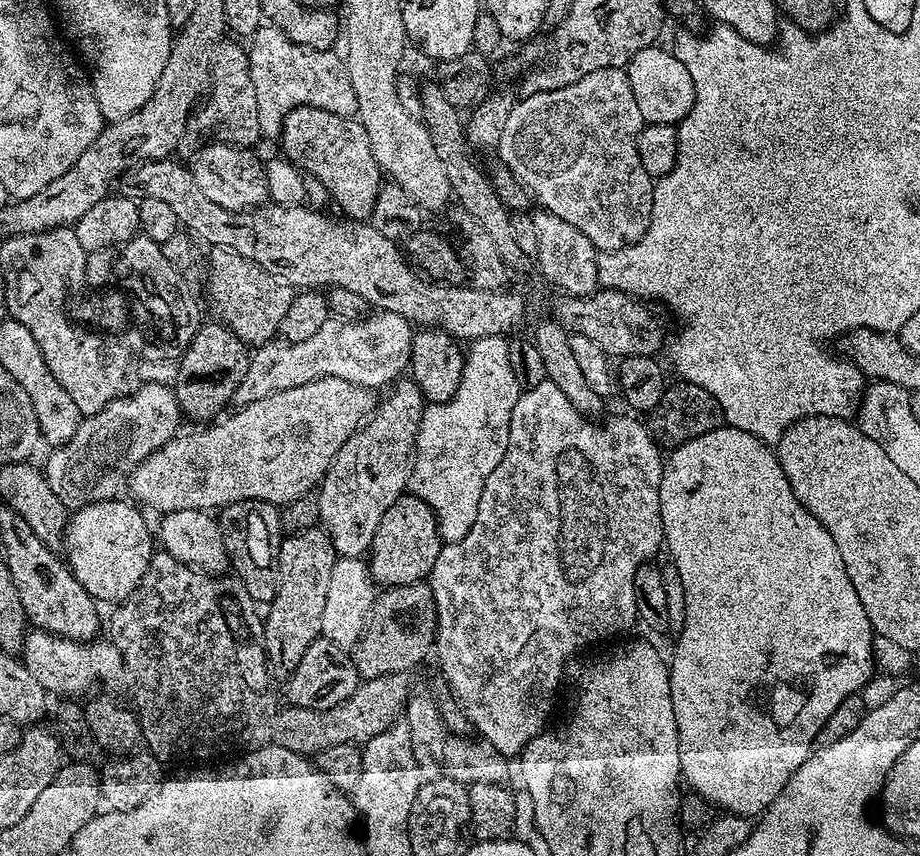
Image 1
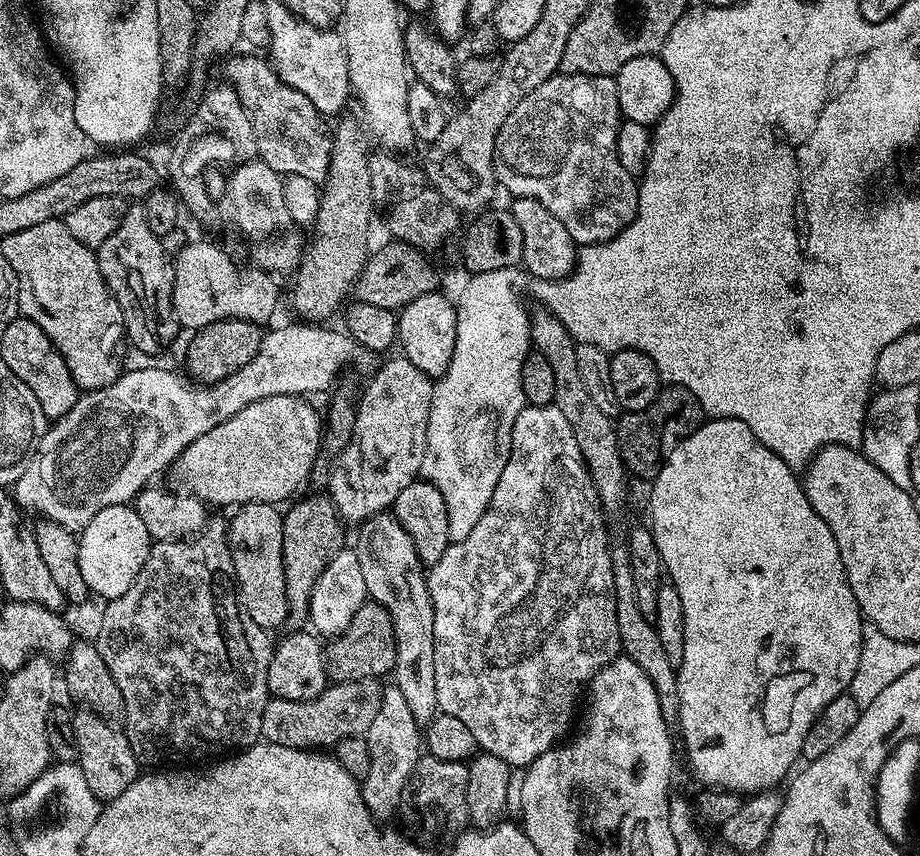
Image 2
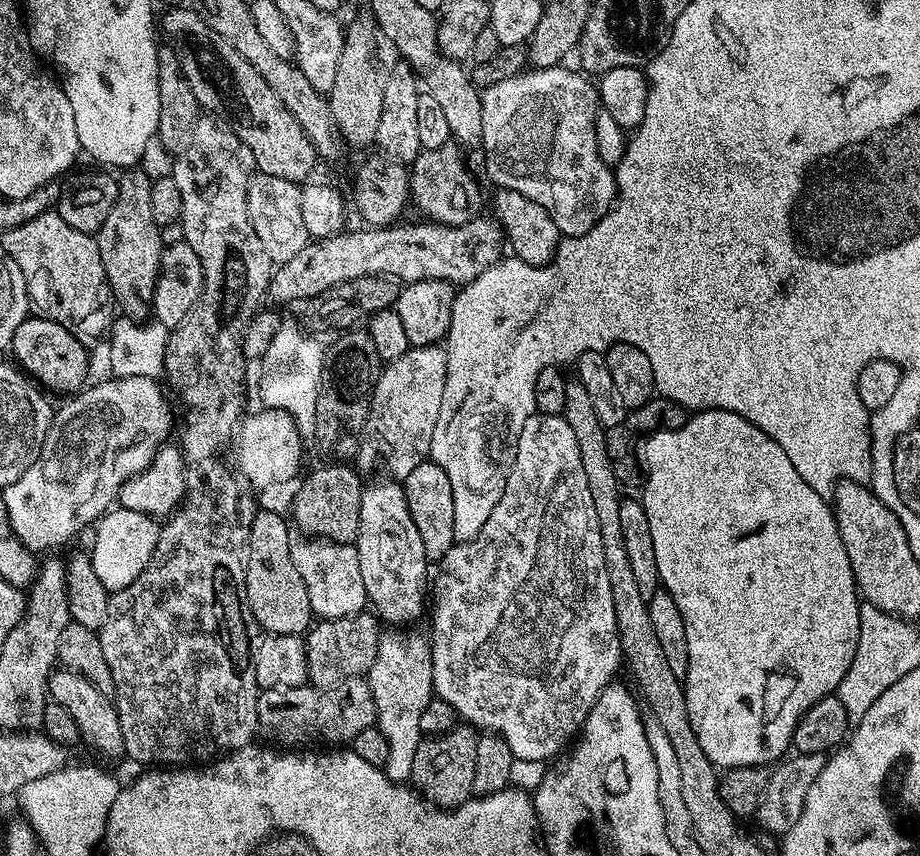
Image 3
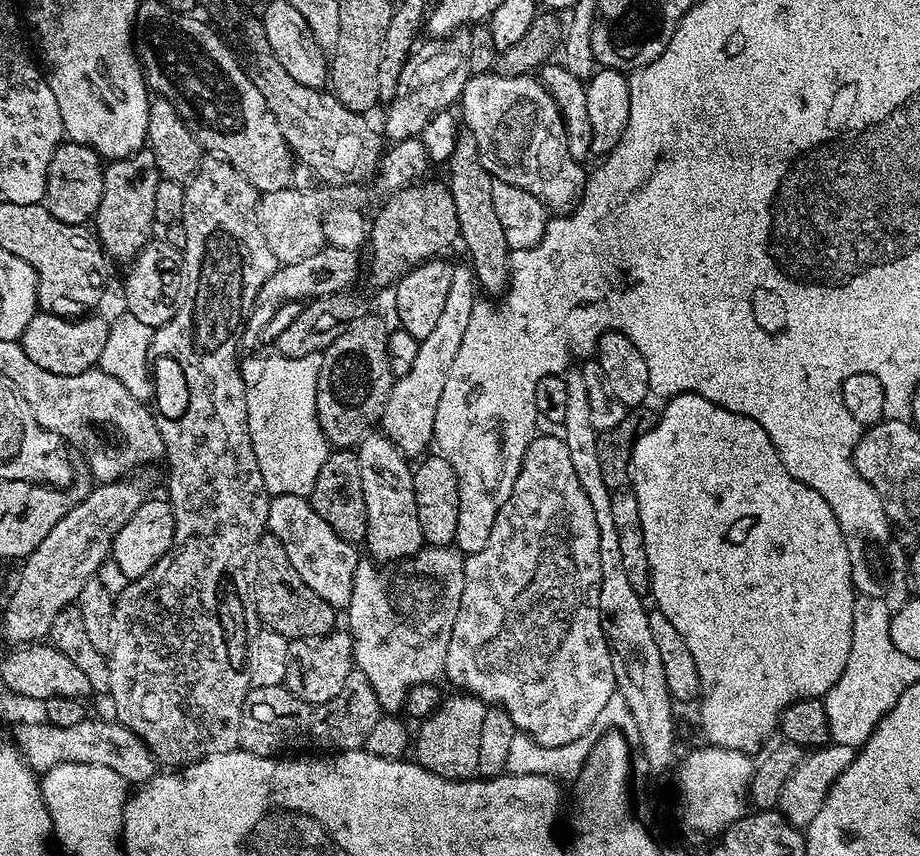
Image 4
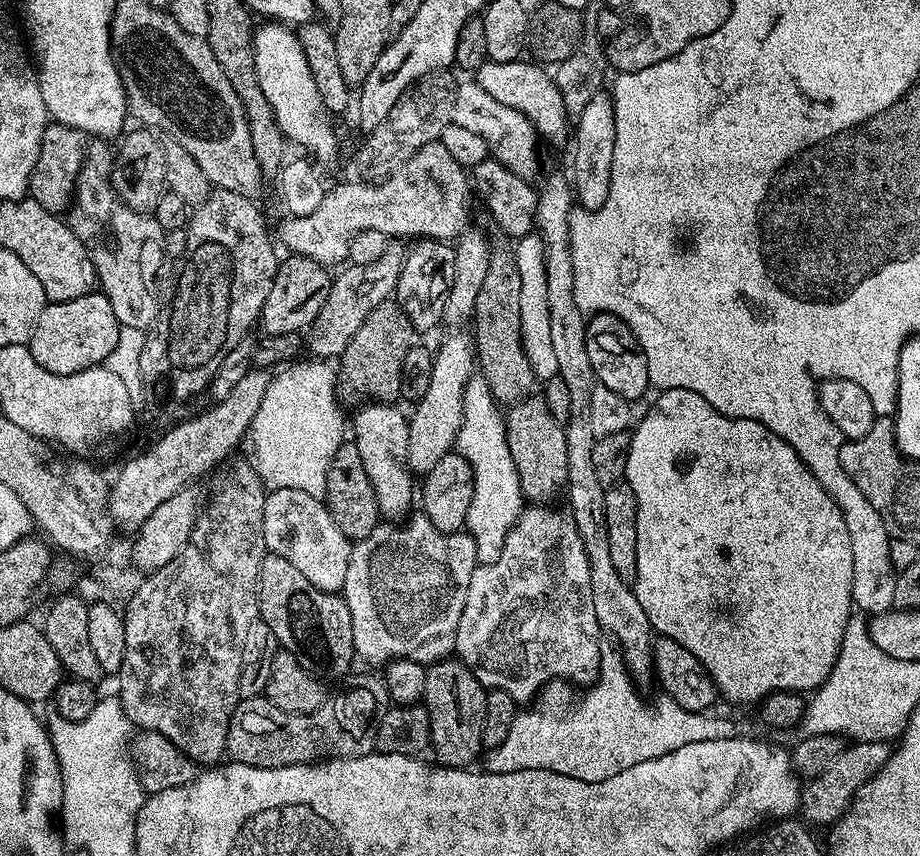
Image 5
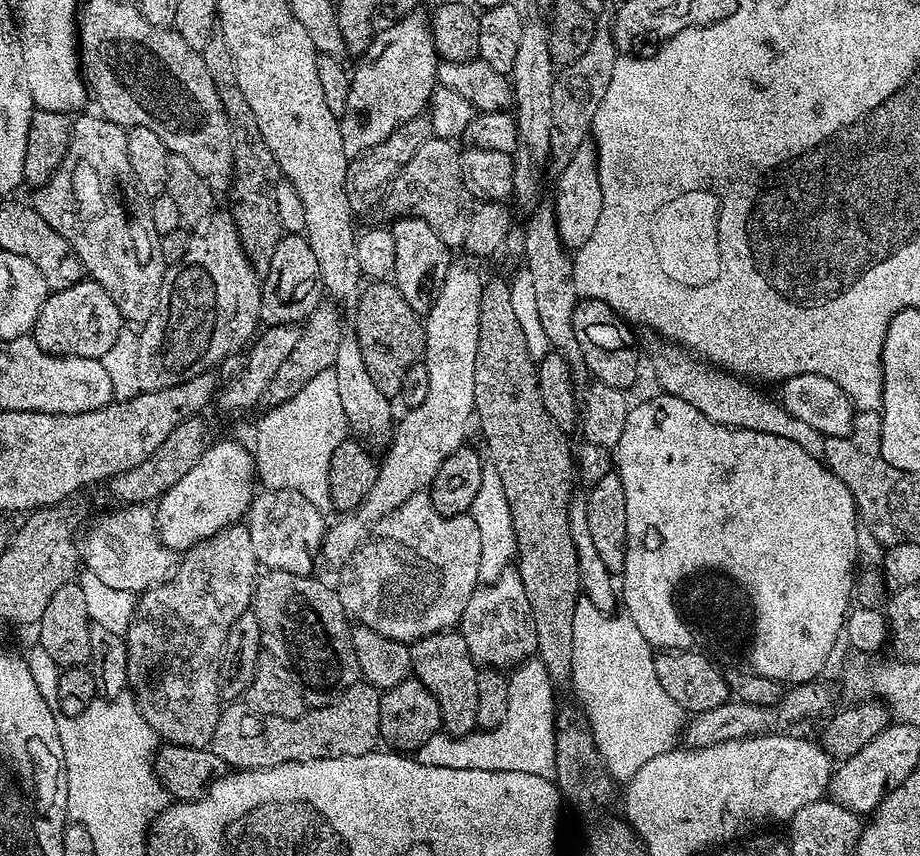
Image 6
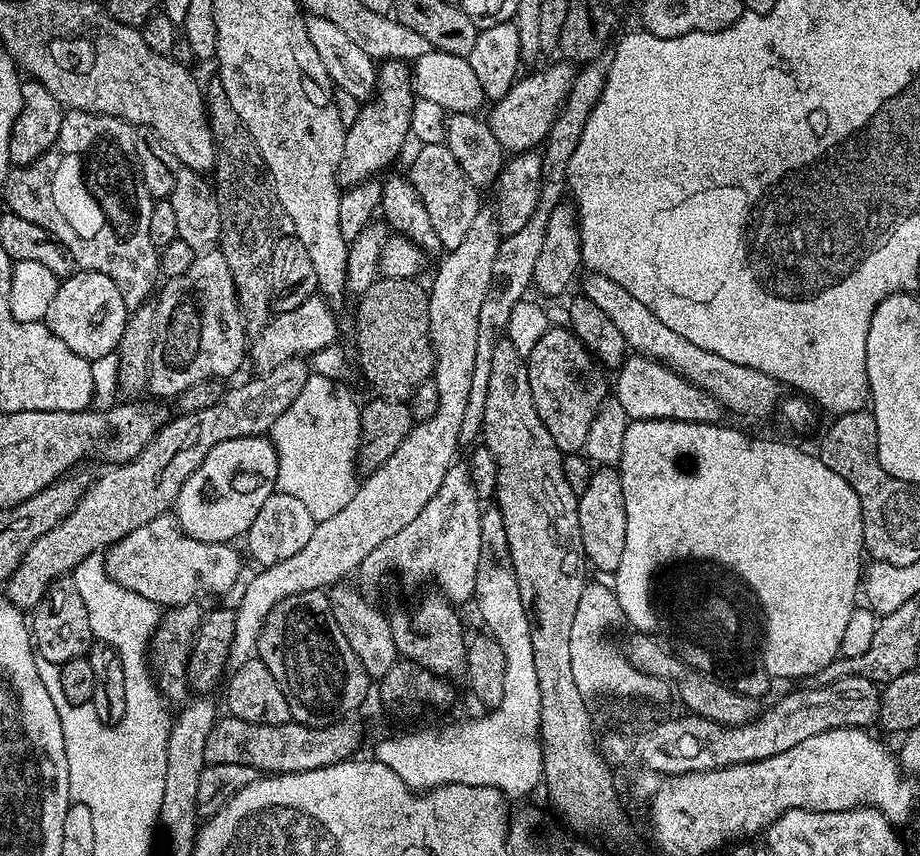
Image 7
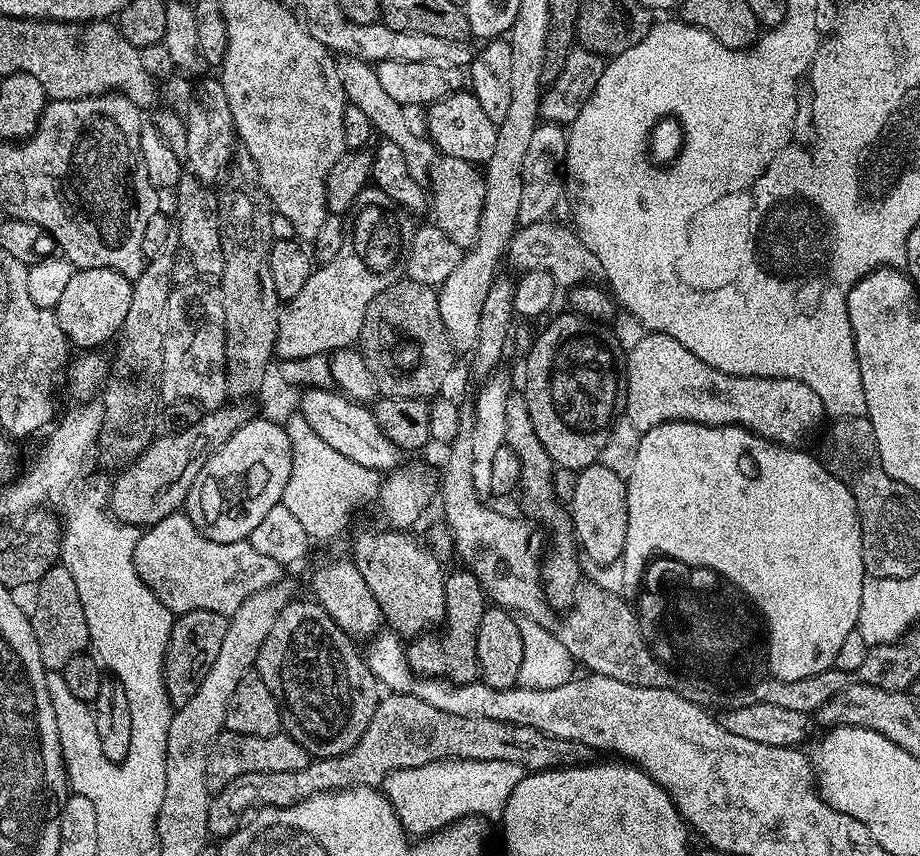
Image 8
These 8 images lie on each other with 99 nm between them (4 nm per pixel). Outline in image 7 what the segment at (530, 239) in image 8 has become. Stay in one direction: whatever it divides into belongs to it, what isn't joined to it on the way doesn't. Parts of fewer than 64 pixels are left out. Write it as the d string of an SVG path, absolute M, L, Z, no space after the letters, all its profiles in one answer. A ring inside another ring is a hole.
M589 271L587 275L582 288L583 296L594 302L594 306L603 310L606 318L618 326L618 334L622 334L625 345L633 353L667 364L692 384L708 392L723 407L725 404L734 412L764 416L772 407L775 409L781 403L782 385L780 381L770 378L770 374L762 374L762 370L754 370L750 366L738 366L738 362L729 362L710 350L702 350L702 346L694 346L694 342L686 342L682 334L674 334L670 326L665 326L660 319L654 318L654 314L650 314L650 310L646 310L646 306L642 306L634 294L630 294L630 290L618 286L618 282L601 272Z

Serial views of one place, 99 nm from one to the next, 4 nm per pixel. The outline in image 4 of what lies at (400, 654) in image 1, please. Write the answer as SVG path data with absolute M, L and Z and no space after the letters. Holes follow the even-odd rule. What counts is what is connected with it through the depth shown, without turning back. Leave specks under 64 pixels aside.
M333 630L324 636L311 636L305 640L293 640L289 643L283 685L295 696L302 698L302 702L325 704L338 694L342 694L346 678L353 670L352 633L347 630Z

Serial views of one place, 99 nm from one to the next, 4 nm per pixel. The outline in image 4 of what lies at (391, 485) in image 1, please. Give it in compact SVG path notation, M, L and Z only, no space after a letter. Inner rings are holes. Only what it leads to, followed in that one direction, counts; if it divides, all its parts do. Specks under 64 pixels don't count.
M457 263L452 269L450 291L446 294L438 323L434 325L434 330L430 330L430 334L426 334L424 340L419 341L414 366L406 374L395 377L390 398L380 416L379 427L384 435L392 439L394 446L409 458L423 457L433 443L434 414L438 414L438 398L442 398L442 386L446 386L450 366L454 366L454 358L458 358L458 346L462 346L462 334L466 334L466 326L470 323L470 314L476 305L477 296L478 285L471 267L467 263Z

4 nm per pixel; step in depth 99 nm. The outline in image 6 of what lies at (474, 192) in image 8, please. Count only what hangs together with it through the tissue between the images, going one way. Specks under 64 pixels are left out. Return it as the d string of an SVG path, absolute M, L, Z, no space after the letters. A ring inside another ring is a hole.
M435 138L425 140L422 146L418 146L414 158L410 158L410 162L406 162L406 166L402 166L402 170L393 180L390 189L390 201L392 200L393 206L400 211L397 213L426 222L426 226L430 226L430 230L434 230L434 234L438 234L438 238L442 238L442 242L446 242L446 246L453 250L459 249L463 245L466 230L470 230L470 214L474 207L474 198L468 193L462 182L460 152L458 148L455 148L456 146L451 140Z

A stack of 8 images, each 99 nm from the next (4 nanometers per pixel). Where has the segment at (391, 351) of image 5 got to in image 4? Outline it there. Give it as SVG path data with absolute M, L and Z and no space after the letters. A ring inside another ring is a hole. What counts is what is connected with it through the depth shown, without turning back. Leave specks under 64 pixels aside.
M363 314L345 324L320 356L316 413L320 429L333 449L355 449L380 423L394 383L391 354L388 353L389 333L389 326L378 317Z

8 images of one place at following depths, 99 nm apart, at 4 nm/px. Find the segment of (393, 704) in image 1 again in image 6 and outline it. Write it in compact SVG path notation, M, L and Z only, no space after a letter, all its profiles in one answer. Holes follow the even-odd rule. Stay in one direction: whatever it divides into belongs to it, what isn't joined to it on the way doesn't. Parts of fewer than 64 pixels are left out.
M357 682L351 684L345 692L335 697L336 704L328 704L325 708L305 711L298 718L278 718L277 716L262 716L258 712L245 711L245 716L235 716L225 711L220 717L216 733L210 748L226 763L236 770L249 768L273 768L286 762L306 762L307 760L321 760L322 758L346 758L347 756L361 756L373 751L381 743L380 727L378 726L378 710L380 709L381 693L371 684Z

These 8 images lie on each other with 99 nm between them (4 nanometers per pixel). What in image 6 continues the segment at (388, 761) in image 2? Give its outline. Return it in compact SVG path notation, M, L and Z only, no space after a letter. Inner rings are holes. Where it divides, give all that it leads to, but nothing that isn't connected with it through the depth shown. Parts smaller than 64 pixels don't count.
M416 492L372 529L360 549L339 569L340 581L335 581L334 587L345 612L356 624L366 626L400 644L411 645L422 638L433 636L435 632L447 632L459 625L466 610L466 602L470 602L474 590L481 583L481 558L482 541L474 518L470 514L438 514L429 493Z

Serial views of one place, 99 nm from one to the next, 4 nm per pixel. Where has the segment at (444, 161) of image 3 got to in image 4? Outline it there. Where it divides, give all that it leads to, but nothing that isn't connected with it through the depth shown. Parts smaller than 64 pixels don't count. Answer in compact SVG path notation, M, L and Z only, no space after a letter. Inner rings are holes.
M413 182L399 192L391 193L370 220L372 269L368 280L376 288L395 285L405 272L417 264L439 257L460 240L460 223L454 208L454 198L447 183Z

